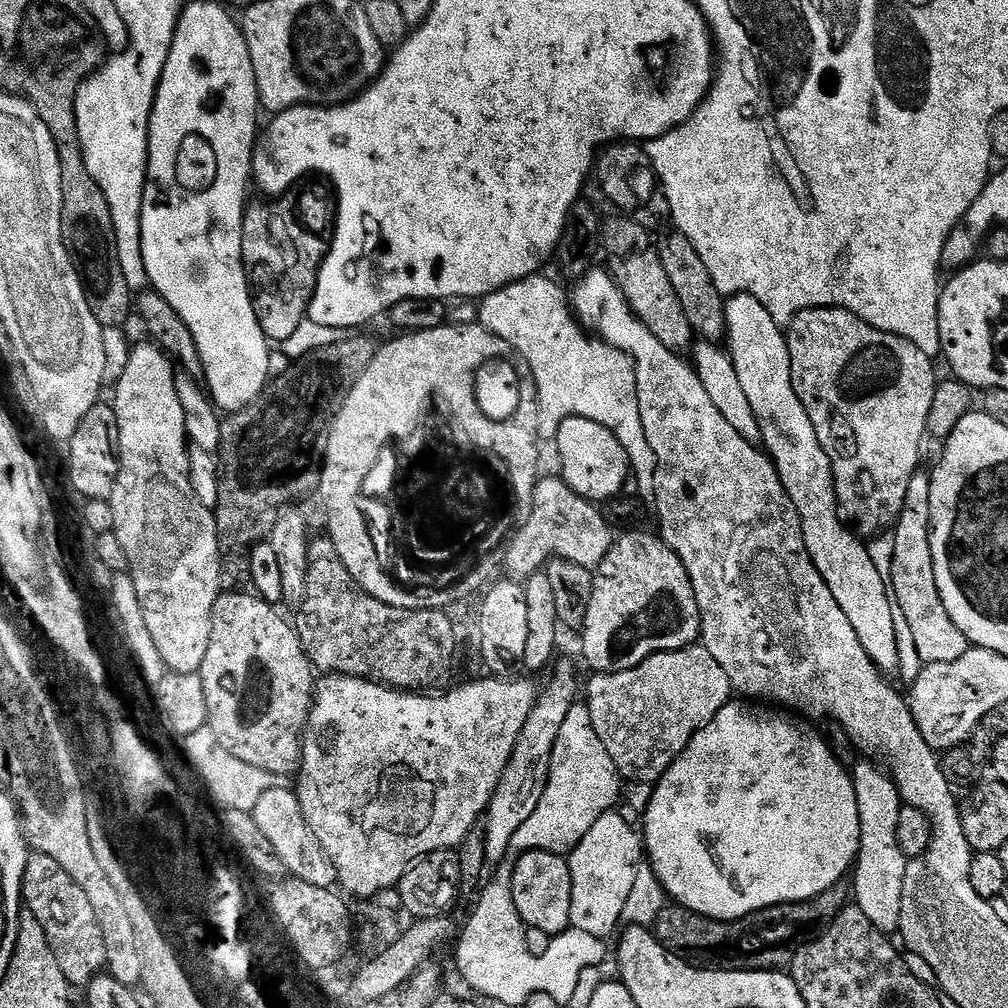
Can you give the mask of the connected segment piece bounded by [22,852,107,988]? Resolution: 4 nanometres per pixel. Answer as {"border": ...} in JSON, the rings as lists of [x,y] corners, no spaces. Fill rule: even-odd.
{"border":[[[32,852],[24,871],[22,900],[27,911],[42,922],[46,942],[68,984],[74,988],[87,987],[89,981],[107,967],[107,958],[105,935],[98,923],[98,914],[94,914],[94,906],[90,906],[90,898],[86,898],[86,890],[82,890],[50,854]]]}

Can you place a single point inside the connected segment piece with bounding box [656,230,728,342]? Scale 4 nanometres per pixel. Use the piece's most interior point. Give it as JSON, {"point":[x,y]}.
{"point":[702,303]}

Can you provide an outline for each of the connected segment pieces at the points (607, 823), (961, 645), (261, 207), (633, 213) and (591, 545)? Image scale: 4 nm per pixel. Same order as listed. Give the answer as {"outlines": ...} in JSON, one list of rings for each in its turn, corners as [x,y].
{"outlines":[[[[613,810],[602,814],[602,818],[598,818],[598,822],[594,822],[594,826],[590,826],[590,830],[586,830],[586,836],[582,838],[582,842],[578,842],[578,846],[567,853],[566,859],[570,866],[570,882],[572,883],[572,893],[570,894],[570,925],[573,928],[582,930],[582,934],[594,934],[594,938],[604,940],[612,931],[615,933],[621,927],[624,919],[624,911],[626,910],[626,898],[630,898],[630,889],[634,886],[634,874],[638,874],[638,870],[642,867],[642,836],[639,831],[632,829],[632,824],[624,816],[619,816],[619,811]]],[[[917,470],[912,475],[910,486],[906,486],[906,502],[902,506],[902,514],[896,519],[891,533],[894,554],[890,592],[894,603],[900,607],[902,614],[906,614],[918,658],[922,658],[924,665],[955,662],[970,647],[966,634],[962,634],[962,630],[954,626],[950,614],[946,614],[946,606],[942,606],[942,594],[938,594],[938,582],[934,578],[934,558],[930,554],[931,481],[931,475],[924,470]]],[[[289,190],[275,198],[268,198],[265,204],[249,203],[244,209],[244,237],[242,238],[242,258],[244,259],[244,269],[248,275],[248,286],[252,290],[252,305],[256,311],[258,322],[262,326],[265,336],[272,342],[283,342],[290,338],[290,334],[297,329],[308,314],[308,303],[312,300],[312,290],[318,286],[318,271],[328,255],[330,247],[330,208],[328,212],[328,200],[320,192],[295,192]]],[[[617,142],[607,145],[597,155],[594,180],[600,183],[604,196],[612,200],[617,213],[638,222],[642,227],[656,230],[659,224],[668,224],[672,211],[666,202],[666,194],[660,187],[660,179],[652,168],[647,151],[636,142]]],[[[553,474],[553,476],[548,476],[545,478],[537,479],[536,489],[534,490],[534,498],[532,509],[530,510],[529,518],[525,521],[522,527],[511,537],[510,543],[507,545],[507,552],[505,554],[504,563],[506,565],[506,572],[509,577],[512,578],[527,578],[529,576],[533,576],[536,572],[541,571],[547,565],[548,561],[555,558],[557,560],[569,560],[570,562],[574,562],[578,566],[582,566],[583,568],[590,568],[595,570],[596,567],[604,561],[606,558],[606,554],[610,549],[612,549],[614,543],[614,535],[612,536],[612,532],[614,532],[613,525],[609,524],[607,520],[604,519],[601,509],[597,507],[595,503],[591,500],[583,500],[582,497],[577,494],[574,490],[570,490],[568,483],[563,480],[559,475]]]]}

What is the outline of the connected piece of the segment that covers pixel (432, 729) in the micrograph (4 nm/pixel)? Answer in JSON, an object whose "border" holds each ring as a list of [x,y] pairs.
{"border":[[[327,673],[315,681],[308,723],[301,733],[301,758],[298,769],[300,781],[297,784],[295,781],[294,791],[300,803],[300,810],[313,834],[318,834],[318,838],[348,838],[348,885],[343,888],[345,893],[362,898],[362,890],[378,890],[380,882],[385,884],[382,886],[382,894],[387,893],[399,885],[402,874],[414,861],[431,852],[455,849],[468,837],[468,833],[477,827],[502,778],[502,770],[506,770],[506,762],[510,762],[514,742],[518,742],[518,734],[522,734],[522,726],[526,724],[526,718],[530,716],[530,710],[534,708],[538,695],[538,684],[532,680],[488,679],[492,680],[472,680],[469,684],[460,684],[449,692],[441,691],[439,694],[405,692],[398,688],[390,688],[387,684],[376,684],[372,680],[336,673]]]}

